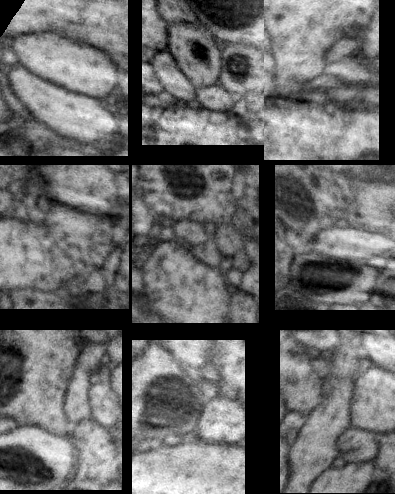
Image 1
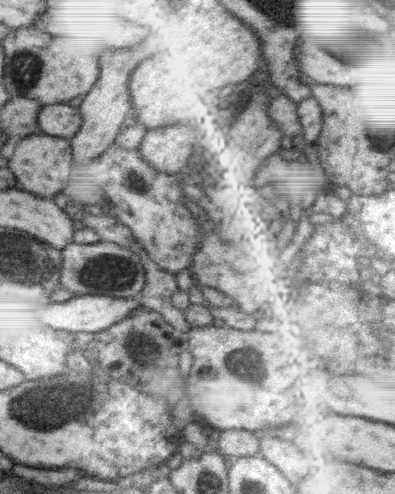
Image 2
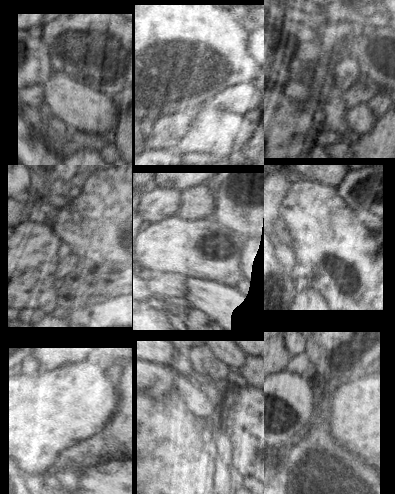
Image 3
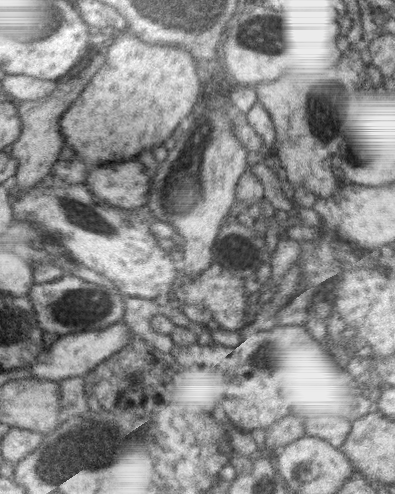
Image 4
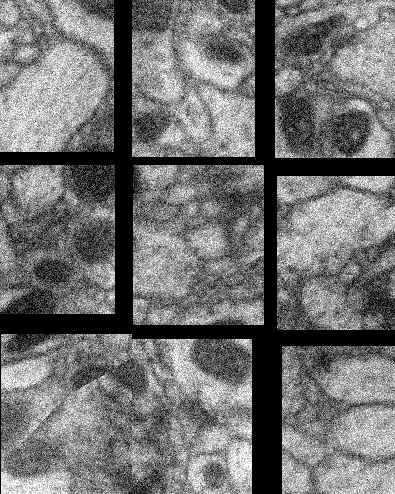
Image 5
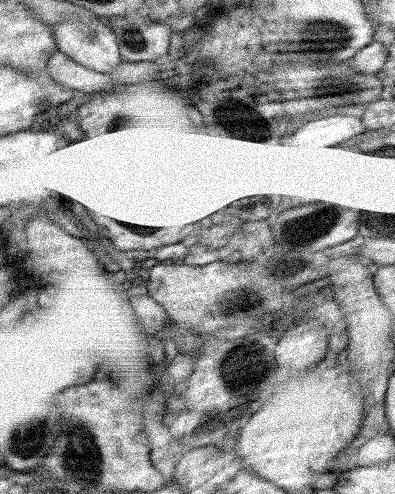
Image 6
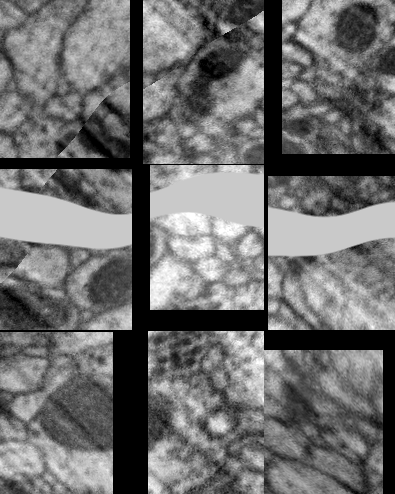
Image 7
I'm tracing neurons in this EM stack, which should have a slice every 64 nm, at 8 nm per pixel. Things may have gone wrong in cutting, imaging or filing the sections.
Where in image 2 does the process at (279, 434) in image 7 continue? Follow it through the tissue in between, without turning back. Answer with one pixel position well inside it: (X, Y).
(240, 444)

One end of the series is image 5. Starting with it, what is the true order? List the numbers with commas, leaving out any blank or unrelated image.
5, 6, 1, 2, 4, 3, 7

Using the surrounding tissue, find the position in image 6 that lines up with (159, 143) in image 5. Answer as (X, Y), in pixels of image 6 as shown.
(198, 411)

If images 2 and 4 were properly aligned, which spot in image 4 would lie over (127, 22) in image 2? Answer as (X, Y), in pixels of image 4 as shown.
(39, 80)

